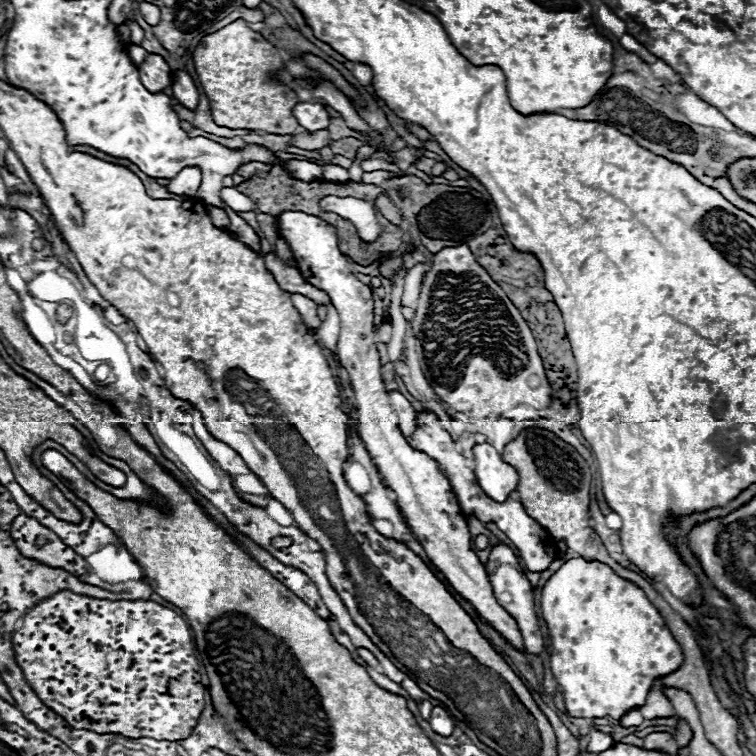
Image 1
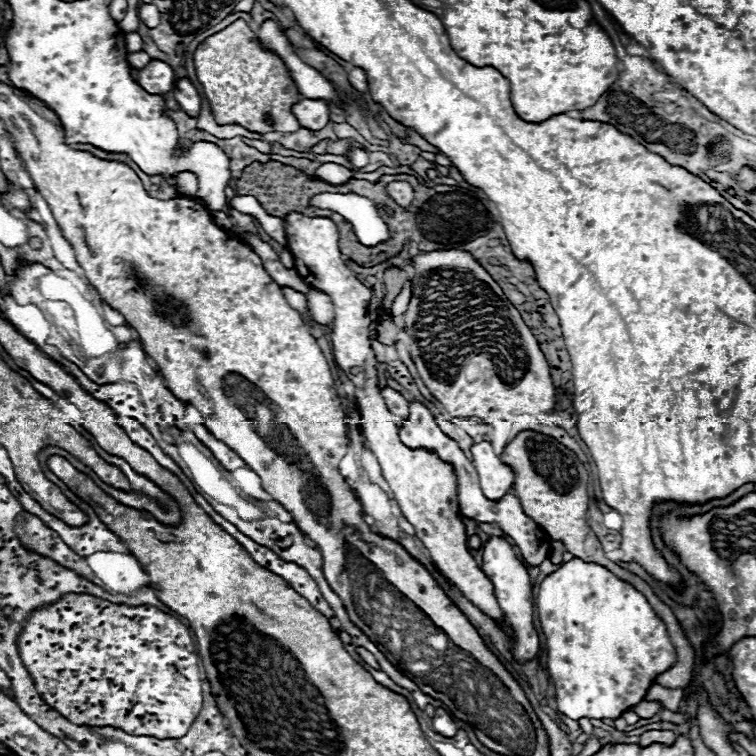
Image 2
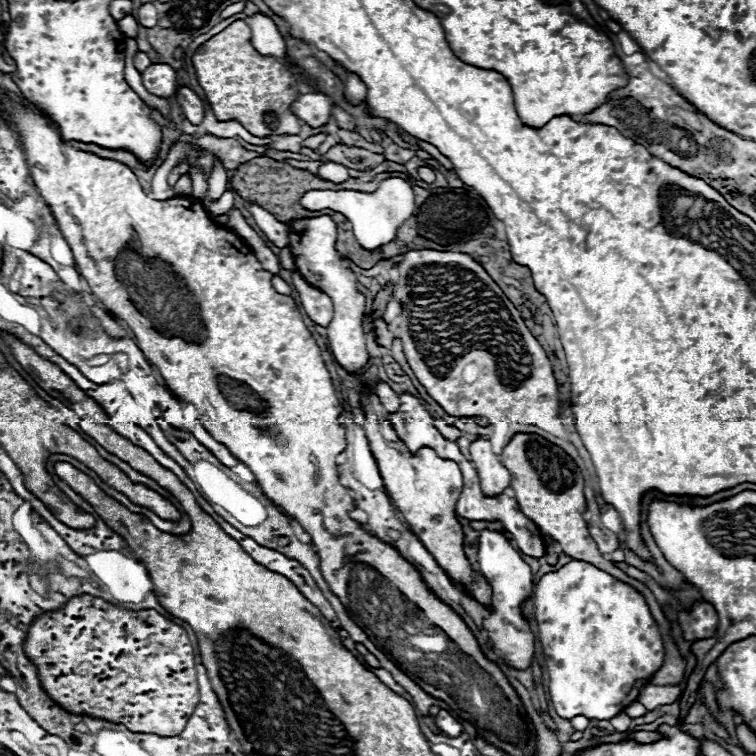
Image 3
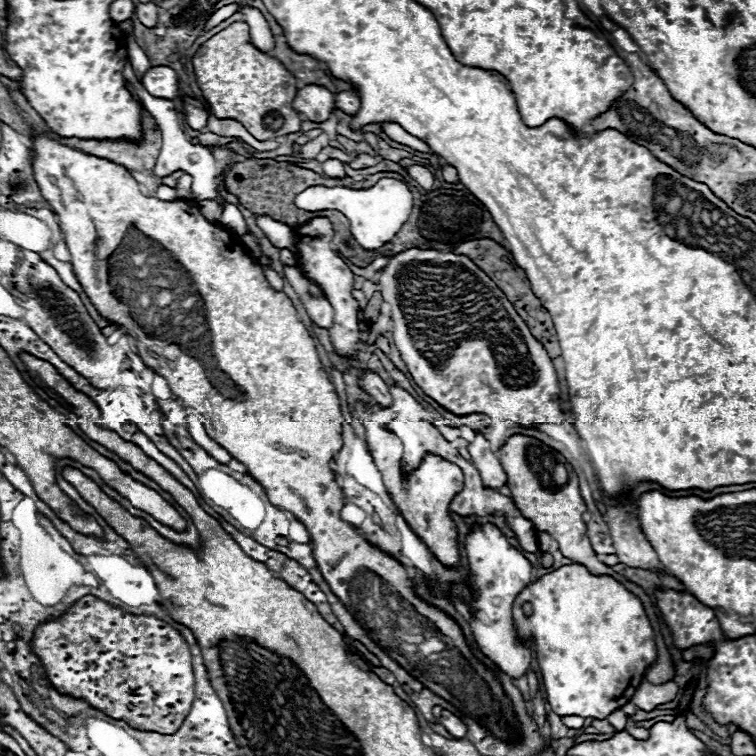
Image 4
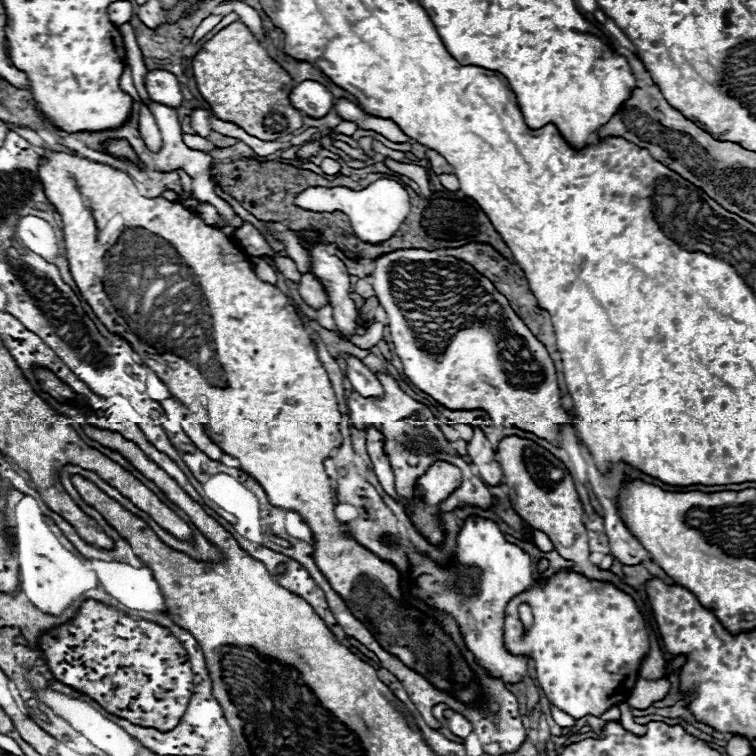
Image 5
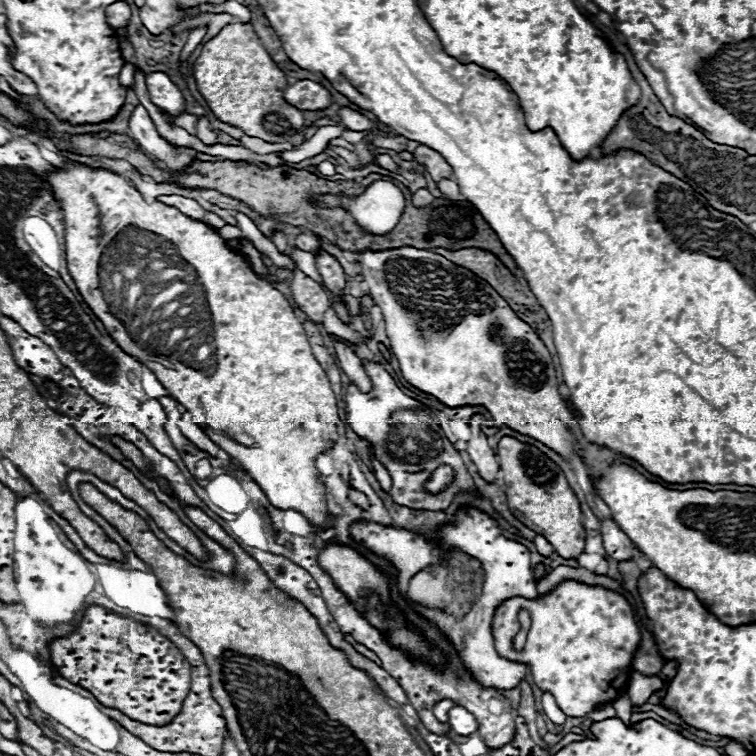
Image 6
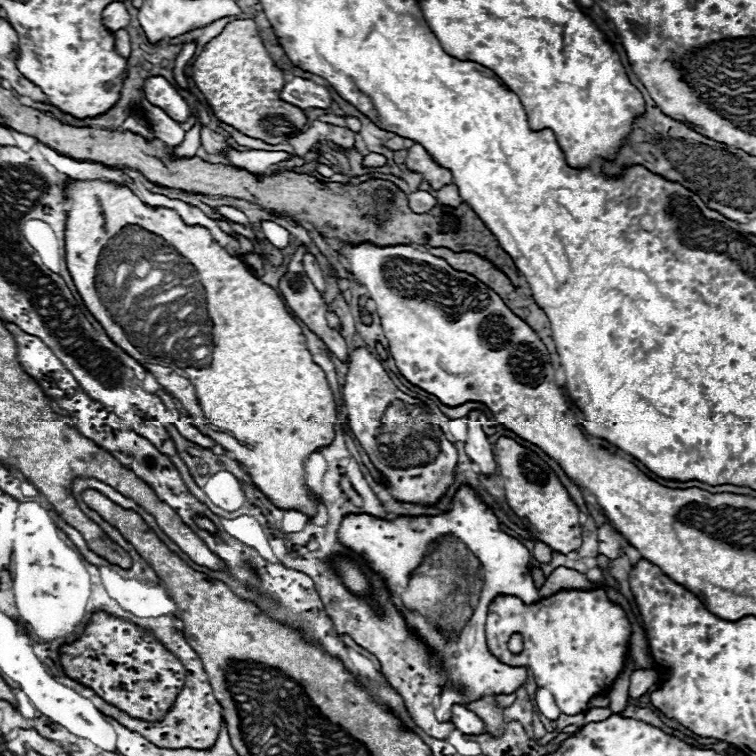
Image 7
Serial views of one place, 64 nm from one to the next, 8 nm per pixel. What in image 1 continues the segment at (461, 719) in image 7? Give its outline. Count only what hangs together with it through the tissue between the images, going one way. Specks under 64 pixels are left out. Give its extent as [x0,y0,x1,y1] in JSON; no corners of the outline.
[428,706,454,736]

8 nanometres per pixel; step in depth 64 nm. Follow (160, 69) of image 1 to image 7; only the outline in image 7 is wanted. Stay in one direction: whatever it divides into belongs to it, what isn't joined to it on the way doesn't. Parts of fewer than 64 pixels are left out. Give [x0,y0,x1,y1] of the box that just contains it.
[144,76,190,122]

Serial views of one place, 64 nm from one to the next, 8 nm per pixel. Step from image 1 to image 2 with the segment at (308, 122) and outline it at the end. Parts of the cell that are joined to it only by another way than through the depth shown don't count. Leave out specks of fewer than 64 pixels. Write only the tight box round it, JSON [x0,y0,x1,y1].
[292,98,330,130]

